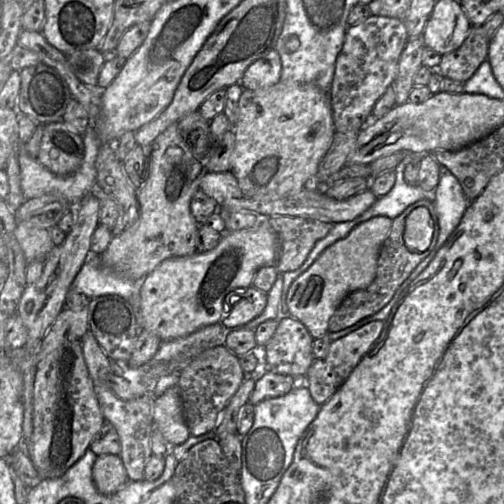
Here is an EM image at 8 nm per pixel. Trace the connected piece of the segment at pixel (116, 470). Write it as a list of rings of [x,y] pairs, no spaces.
[[[106,454],[96,458],[93,465],[93,482],[103,495],[117,492],[127,481],[128,476],[119,455]]]

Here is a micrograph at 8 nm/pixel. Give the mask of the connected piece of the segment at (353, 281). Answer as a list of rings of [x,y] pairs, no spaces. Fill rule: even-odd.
[[[377,216],[359,224],[345,238],[329,246],[292,282],[286,294],[288,313],[299,320],[314,339],[328,333],[331,317],[349,294],[365,289],[373,282],[379,252],[391,225],[392,220],[385,216]]]

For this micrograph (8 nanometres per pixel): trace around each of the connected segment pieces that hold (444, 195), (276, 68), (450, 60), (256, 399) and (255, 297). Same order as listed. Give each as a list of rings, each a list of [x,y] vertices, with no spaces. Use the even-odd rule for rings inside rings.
[[[440,166],[439,182],[431,194],[439,224],[435,249],[442,247],[459,225],[468,205],[457,178],[444,166]]]
[[[271,50],[245,70],[239,84],[248,90],[267,89],[280,81],[281,69],[279,53]]]
[[[471,26],[463,44],[441,57],[438,72],[445,78],[465,83],[487,59],[488,44],[483,26]]]
[[[265,369],[255,377],[255,387],[249,398],[253,406],[266,399],[283,396],[294,388],[294,378],[289,375],[277,374]]]
[[[253,286],[246,288],[241,299],[221,319],[227,329],[238,329],[259,316],[267,304],[267,293]]]

